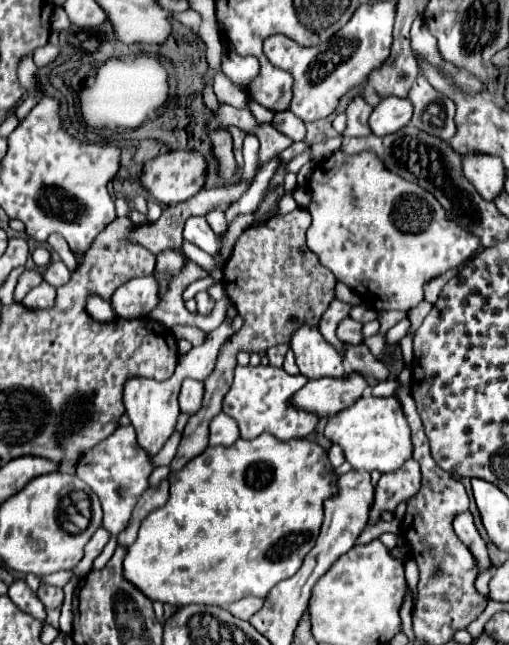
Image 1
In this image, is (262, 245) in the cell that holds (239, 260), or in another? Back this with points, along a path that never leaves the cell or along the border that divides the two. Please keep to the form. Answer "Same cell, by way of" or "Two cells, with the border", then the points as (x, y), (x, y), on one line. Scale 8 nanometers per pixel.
Same cell, by way of (245, 246)

